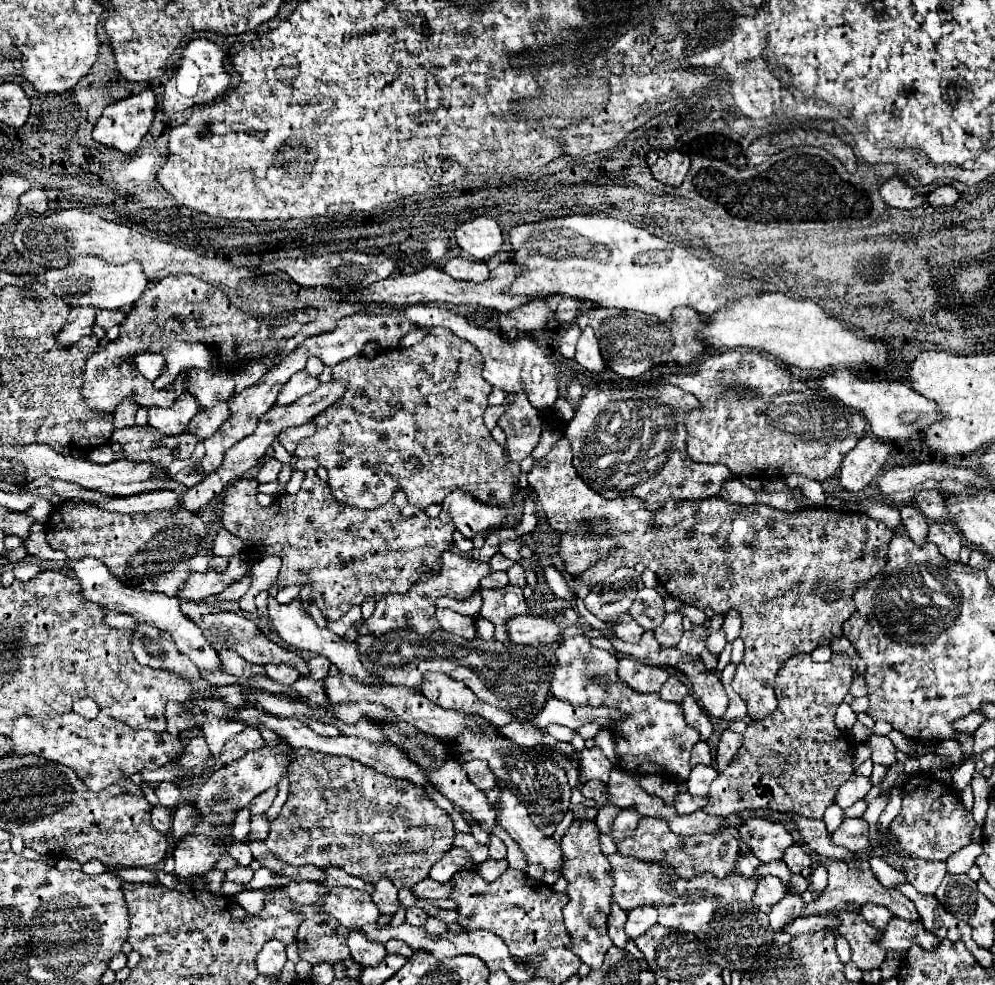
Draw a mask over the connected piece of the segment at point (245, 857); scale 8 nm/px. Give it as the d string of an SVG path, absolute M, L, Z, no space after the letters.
M234 841L234 843L230 845L228 853L230 853L230 857L232 857L238 865L242 865L242 867L248 867L248 865L254 861L252 851L250 851L250 845L248 845L248 843L242 843L242 841Z

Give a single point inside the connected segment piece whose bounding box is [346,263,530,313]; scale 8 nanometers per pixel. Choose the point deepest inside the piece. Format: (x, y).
(430, 285)

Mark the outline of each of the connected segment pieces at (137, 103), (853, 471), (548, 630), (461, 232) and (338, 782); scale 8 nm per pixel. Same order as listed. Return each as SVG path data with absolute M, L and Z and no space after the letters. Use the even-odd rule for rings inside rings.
M146 89L140 95L134 95L134 97L128 97L128 99L122 99L122 101L108 105L104 109L102 117L98 119L92 137L100 145L106 145L106 147L118 149L124 155L130 155L140 147L142 137L148 133L148 129L154 121L154 113L156 113L156 95L154 95L154 91Z
M862 437L858 445L846 453L842 467L838 471L840 485L850 491L862 491L884 467L890 455L890 447L874 437Z
M516 615L506 621L506 631L512 643L552 643L562 635L562 625L558 623L558 619L550 617L544 619L534 615Z
M476 217L456 231L456 243L474 259L486 261L502 251L502 229L490 217Z
M314 753L298 757L288 767L288 801L282 813L268 823L266 815L252 815L252 841L264 841L272 855L288 865L316 865L320 869L332 865L344 869L348 875L360 877L366 883L378 883L380 877L392 879L396 889L412 887L426 879L432 865L454 847L454 825L446 811L442 811L426 791L412 787L408 781L388 779L350 757L336 757L326 753Z

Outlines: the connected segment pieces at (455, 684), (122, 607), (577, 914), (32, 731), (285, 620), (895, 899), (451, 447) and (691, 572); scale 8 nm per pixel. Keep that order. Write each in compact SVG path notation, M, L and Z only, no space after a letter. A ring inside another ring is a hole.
M424 673L420 687L416 687L414 691L444 709L480 715L492 725L504 725L514 719L506 711L480 701L464 683L452 679L448 673Z
M84 557L84 559L78 559L78 561L70 561L72 565L72 571L74 575L80 579L82 583L82 591L84 591L84 597L86 599L92 599L94 603L100 603L102 607L108 607L110 611L116 611L116 613L124 613L124 615L132 615L138 623L146 623L150 627L156 627L160 631L166 631L174 643L176 643L176 649L190 657L190 661L198 667L198 669L204 669L204 671L222 671L222 663L220 663L220 657L218 653L210 647L208 641L204 641L204 635L202 631L196 627L196 623L192 623L190 619L184 619L184 615L180 615L180 599L176 597L168 597L164 593L156 593L156 591L140 591L140 589L132 589L124 583L120 583L106 567L104 563L100 563L98 559L94 557Z
M578 821L562 835L560 847L564 851L564 877L568 879L568 905L564 907L564 923L572 937L572 951L578 955L582 963L590 969L598 969L604 961L606 951L612 947L606 931L606 919L612 903L612 877L610 877L610 861L600 851L600 829L596 821Z
M64 713L60 717L32 721L19 717L14 722L10 735L12 749L16 755L38 755L48 761L62 763L74 769L80 779L92 791L102 791L104 787L132 777L134 773L154 771L166 763L174 763L182 755L182 741L170 733L156 731L134 731L132 727L100 713L94 721L88 721L76 713Z
M270 597L270 599L268 599L268 613L270 613L270 621L272 621L272 625L274 625L274 631L276 631L288 645L292 645L294 649L298 649L298 651L312 651L312 653L318 653L318 655L330 659L330 663L336 665L336 667L340 669L340 673L346 673L346 675L354 677L358 683L364 683L364 685L368 685L368 687L382 687L382 685L384 685L384 681L382 681L378 675L370 673L370 671L362 665L358 645L352 643L352 641L346 641L346 639L340 641L340 637L334 635L330 629L320 629L320 627L314 623L314 619L302 611L300 599L294 599L294 601L288 603L288 605L280 605L276 599Z
M862 852L855 854L855 856L860 860L859 865L856 861L850 863L850 861L836 861L836 859L828 859L828 857L818 857L818 863L824 865L828 871L828 887L824 889L820 899L816 899L804 907L804 915L834 915L834 913L840 913L842 907L846 907L846 905L874 903L874 905L882 905L882 907L890 909L900 919L920 921L920 915L908 897L904 897L896 889L886 889L878 883L878 879L874 877L870 869L869 855Z
M444 327L432 329L414 347L382 349L374 359L354 355L332 367L332 379L344 379L346 389L334 405L312 419L316 433L298 443L296 457L314 457L328 471L332 495L340 503L356 509L378 509L392 499L396 489L402 489L408 501L420 509L442 503L444 495L456 489L486 505L504 505L516 493L520 463L504 455L502 445L492 439L484 425L492 385L484 381L480 371L480 351L452 335L452 331L444 331Z
M562 437L558 441L556 447L552 447L552 451L548 453L548 457L540 459L534 463L534 467L528 471L528 483L530 487L536 491L538 495L538 503L550 523L550 527L558 533L558 537L562 537L564 533L572 533L572 535L590 535L590 537L596 537L596 535L610 535L616 543L614 547L602 555L598 559L596 565L592 565L590 569L586 569L584 573L580 573L578 577L588 585L588 587L594 587L598 583L602 583L608 575L612 575L618 567L634 567L636 563L642 563L646 569L650 569L652 573L656 573L658 577L658 583L668 591L670 597L686 603L686 605L692 605L700 611L704 609L712 609L714 613L718 615L724 615L734 609L742 615L744 626L743 636L741 636L744 643L744 656L742 662L736 667L736 675L734 675L734 681L732 681L732 687L734 691L746 701L748 705L748 713L750 713L750 719L758 721L758 719L764 719L764 715L772 713L776 709L776 695L774 695L774 677L778 673L778 669L782 667L784 661L788 661L790 657L794 657L796 653L812 653L814 649L818 649L820 645L830 645L834 637L840 637L842 635L842 625L844 621L848 621L852 617L852 613L856 611L854 603L852 603L852 597L854 597L854 591L870 581L874 575L878 575L882 571L882 559L886 557L886 551L888 551L888 543L892 539L892 531L888 531L888 527L884 527L884 523L868 517L866 513L860 513L860 511L832 511L832 509L812 509L812 511L802 511L802 513L796 513L796 515L780 515L780 511L772 511L772 507L736 507L736 503L720 503L720 499L712 497L712 499L704 499L700 503L692 503L692 501L678 501L678 499L668 499L664 503L664 507L660 511L648 511L646 505L638 499L638 497L618 497L618 499L606 499L602 495L598 495L596 491L592 491L578 475L576 475L576 469L572 467L572 447L568 447L568 441ZM594 521L598 523L608 523L612 525L612 529L598 529L598 531L590 531L590 533L584 533L584 527L586 525L592 525Z

